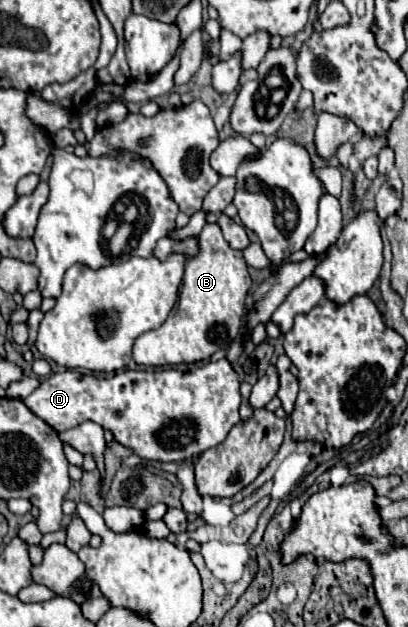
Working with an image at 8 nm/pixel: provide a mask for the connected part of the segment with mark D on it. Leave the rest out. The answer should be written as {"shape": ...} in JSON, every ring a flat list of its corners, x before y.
{"shape":[[223,358,215,364,205,364,193,372,179,370,125,370,117,372,113,378,95,378,91,374,83,374,77,370,65,370,61,374,53,374,41,380,41,386,23,398,23,404,45,420,53,430,65,432,69,428,79,426,85,420,93,420,103,426,103,430,111,430,113,436,127,448,131,448,137,456,145,460,159,462,179,462,187,458,197,458,207,448,221,444,227,432,241,420,239,418,239,380,233,366]]}

